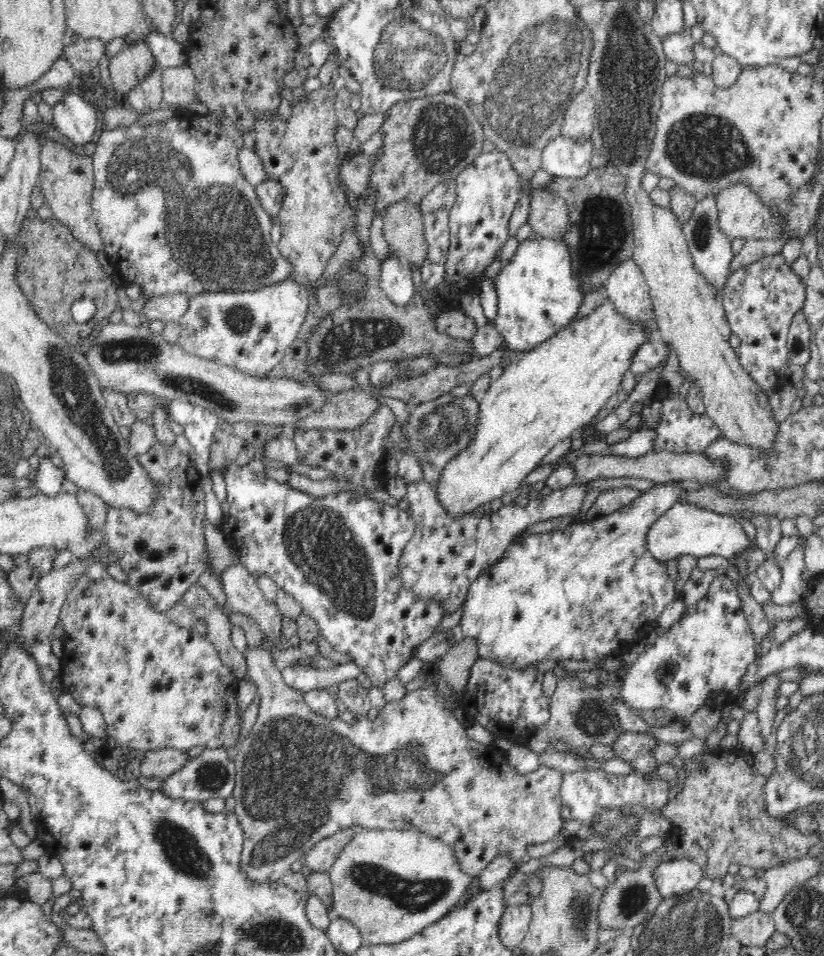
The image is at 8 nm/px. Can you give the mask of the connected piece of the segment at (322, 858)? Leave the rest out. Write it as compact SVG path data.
M352 826L336 832L333 836L323 838L304 854L301 859L303 866L310 868L311 872L327 872L343 846L346 846L351 837L362 829L360 826Z

